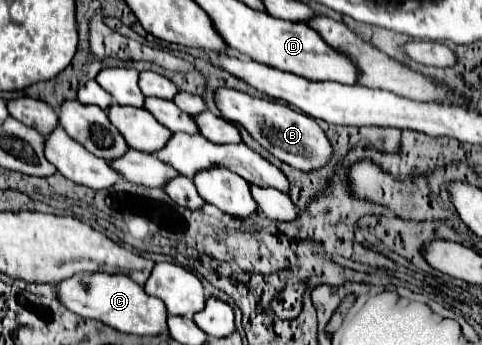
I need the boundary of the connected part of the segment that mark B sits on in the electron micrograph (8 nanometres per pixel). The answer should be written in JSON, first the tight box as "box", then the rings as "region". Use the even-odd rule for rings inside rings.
{"box":[216,88,334,172],"region":[[[220,88],[216,92],[216,104],[228,122],[236,122],[238,126],[246,128],[254,140],[258,140],[268,152],[272,152],[278,160],[290,164],[292,168],[298,168],[304,172],[320,170],[328,164],[334,152],[328,136],[318,126],[318,122],[312,116],[292,110],[286,104],[272,102],[266,98],[254,98],[230,88]]]}

